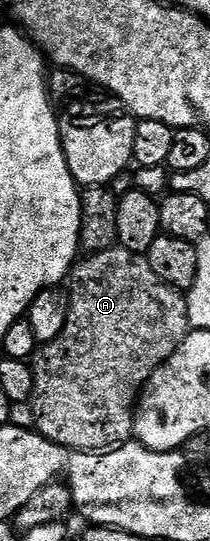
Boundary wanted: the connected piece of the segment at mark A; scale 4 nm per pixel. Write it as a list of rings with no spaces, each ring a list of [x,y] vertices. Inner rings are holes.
[[[119,246],[85,255],[67,277],[66,291],[66,326],[31,361],[34,390],[30,403],[36,419],[35,431],[74,452],[99,454],[115,450],[133,439],[134,409],[144,384],[189,334],[188,301],[181,289],[170,287],[150,270],[147,255]]]

